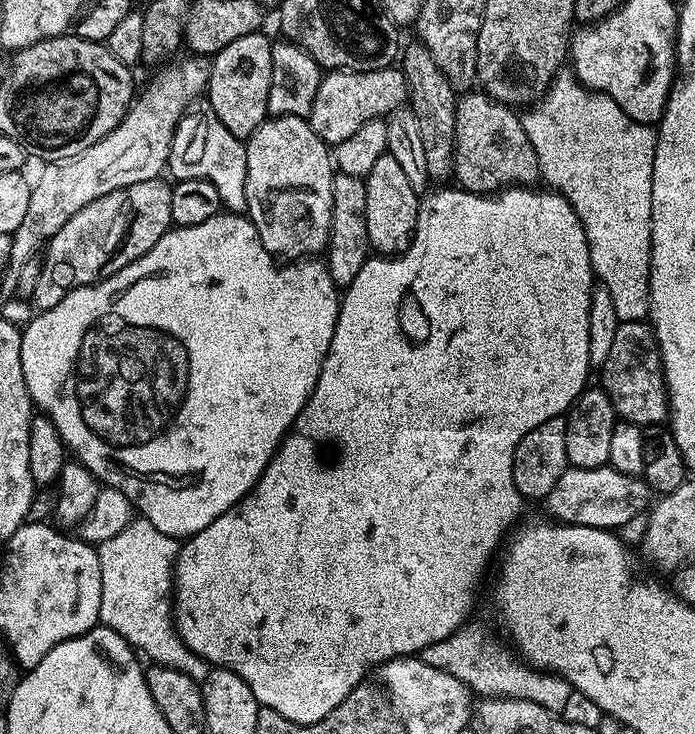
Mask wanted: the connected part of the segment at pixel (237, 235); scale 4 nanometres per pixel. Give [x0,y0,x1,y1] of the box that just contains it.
[20,214,341,536]

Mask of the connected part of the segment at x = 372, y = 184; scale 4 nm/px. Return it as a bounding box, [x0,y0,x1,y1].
[364,155,418,254]

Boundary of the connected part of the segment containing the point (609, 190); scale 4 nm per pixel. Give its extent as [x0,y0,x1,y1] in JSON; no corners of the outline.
[523,71,656,322]

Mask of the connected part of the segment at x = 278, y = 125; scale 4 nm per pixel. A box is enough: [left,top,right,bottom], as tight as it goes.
[244,116,330,211]

